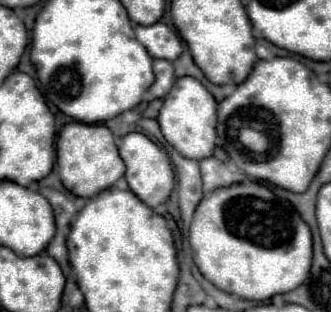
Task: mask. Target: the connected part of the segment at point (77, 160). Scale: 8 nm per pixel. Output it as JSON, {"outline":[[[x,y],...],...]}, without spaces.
{"outline":[[[79,121],[67,123],[57,137],[57,169],[67,191],[77,197],[93,197],[103,189],[109,189],[125,173],[115,145],[113,133],[105,125],[85,125]]]}

